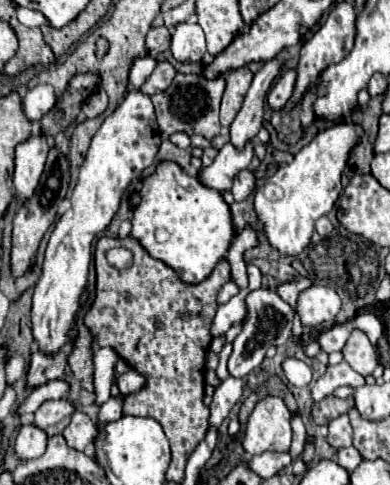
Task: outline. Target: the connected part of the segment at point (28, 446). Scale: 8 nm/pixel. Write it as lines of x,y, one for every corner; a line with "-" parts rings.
22,425
16,439
16,455
20,461
36,459
46,451
46,443
48,443
46,431
34,425

